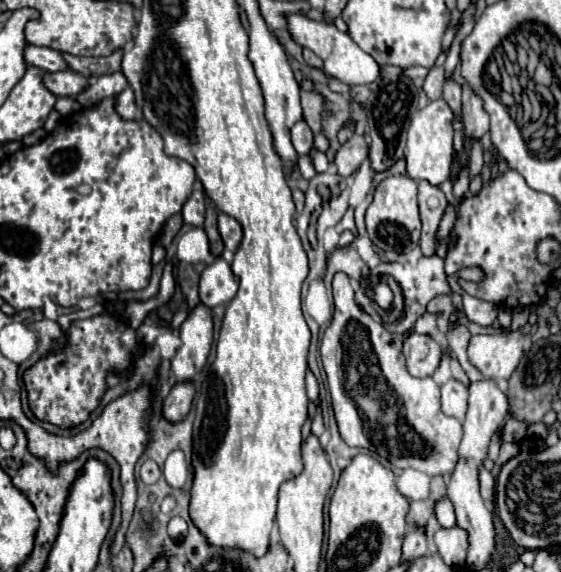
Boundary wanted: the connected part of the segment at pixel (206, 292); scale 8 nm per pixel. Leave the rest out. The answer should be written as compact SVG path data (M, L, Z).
M220 256L216 262L206 266L200 276L200 302L204 306L224 306L236 296L236 276L232 274L228 262Z

